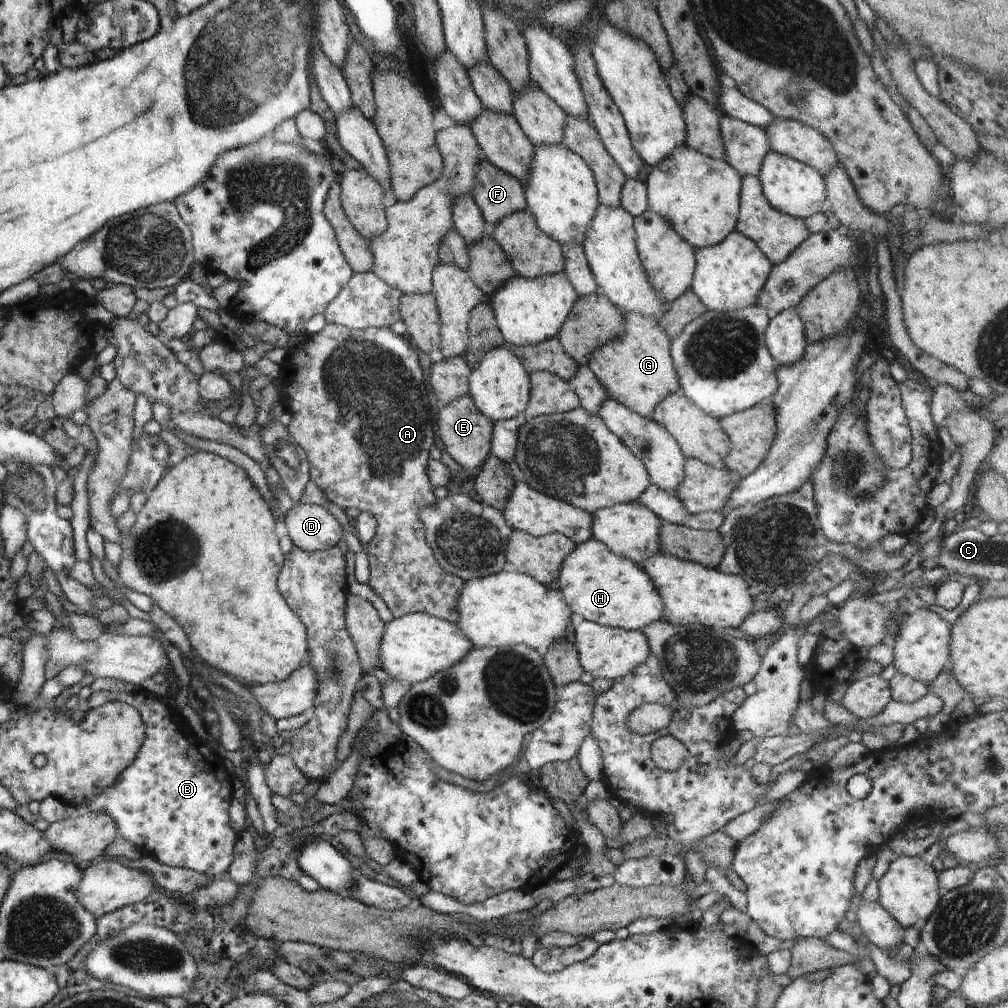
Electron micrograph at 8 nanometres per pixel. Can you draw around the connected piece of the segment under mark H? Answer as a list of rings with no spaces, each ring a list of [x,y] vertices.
[[[596,539],[586,540],[584,544],[576,545],[576,548],[564,558],[556,583],[566,606],[570,608],[570,612],[577,620],[589,620],[605,627],[641,630],[656,620],[664,619],[664,602],[643,567],[636,566],[626,556],[618,556],[610,552]]]

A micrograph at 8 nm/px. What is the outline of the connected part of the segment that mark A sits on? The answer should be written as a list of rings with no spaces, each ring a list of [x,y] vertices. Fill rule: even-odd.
[[[326,323],[326,326],[318,334],[309,335],[307,332],[303,332],[303,335],[300,336],[300,342],[296,346],[287,347],[286,360],[279,364],[280,368],[282,368],[280,375],[282,377],[282,398],[288,400],[287,408],[292,415],[292,420],[290,420],[286,430],[294,438],[294,442],[306,453],[309,462],[310,480],[318,485],[318,488],[328,496],[330,502],[334,502],[334,504],[343,506],[346,509],[348,507],[358,508],[358,510],[369,512],[374,518],[377,518],[377,534],[370,540],[366,550],[370,570],[369,581],[366,584],[384,600],[386,606],[392,612],[393,618],[400,618],[400,616],[410,612],[422,612],[447,620],[452,624],[458,624],[458,594],[460,594],[465,580],[444,572],[438,566],[438,562],[434,558],[434,552],[426,542],[424,524],[418,520],[418,512],[422,508],[434,506],[438,499],[434,496],[434,487],[430,484],[428,472],[426,472],[428,462],[431,460],[429,452],[431,447],[436,445],[437,437],[434,435],[435,416],[431,411],[430,403],[428,403],[428,390],[426,390],[426,382],[424,382],[424,372],[420,367],[418,355],[416,355],[413,345],[407,335],[397,335],[389,328],[370,327],[360,330]]]

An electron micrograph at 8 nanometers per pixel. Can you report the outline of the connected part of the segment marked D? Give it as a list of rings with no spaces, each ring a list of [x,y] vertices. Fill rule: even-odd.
[[[299,502],[284,513],[288,536],[296,548],[305,551],[328,550],[343,537],[338,520],[323,506]]]

